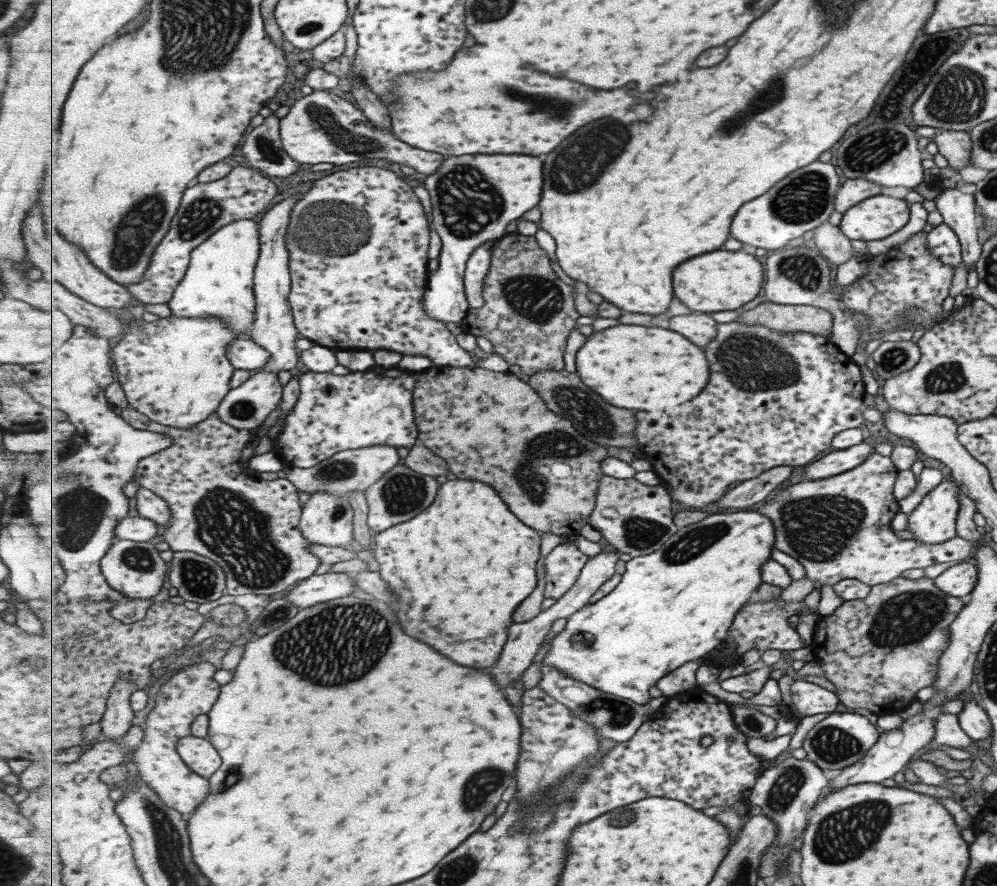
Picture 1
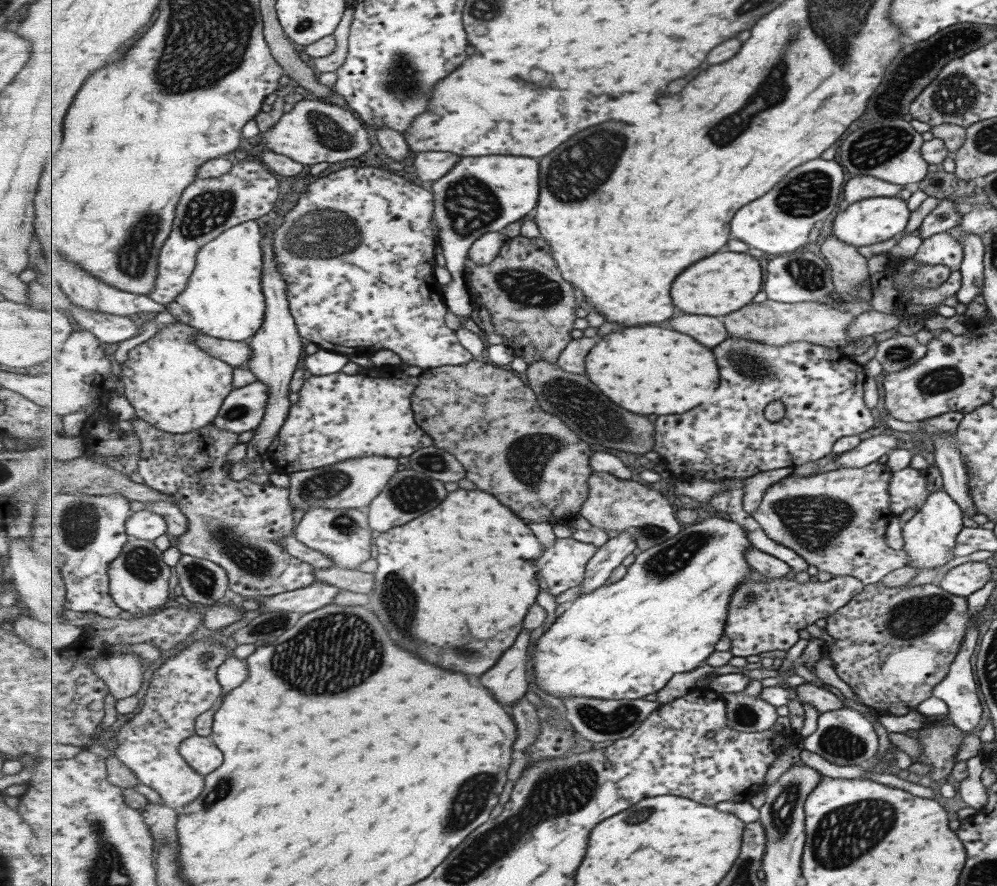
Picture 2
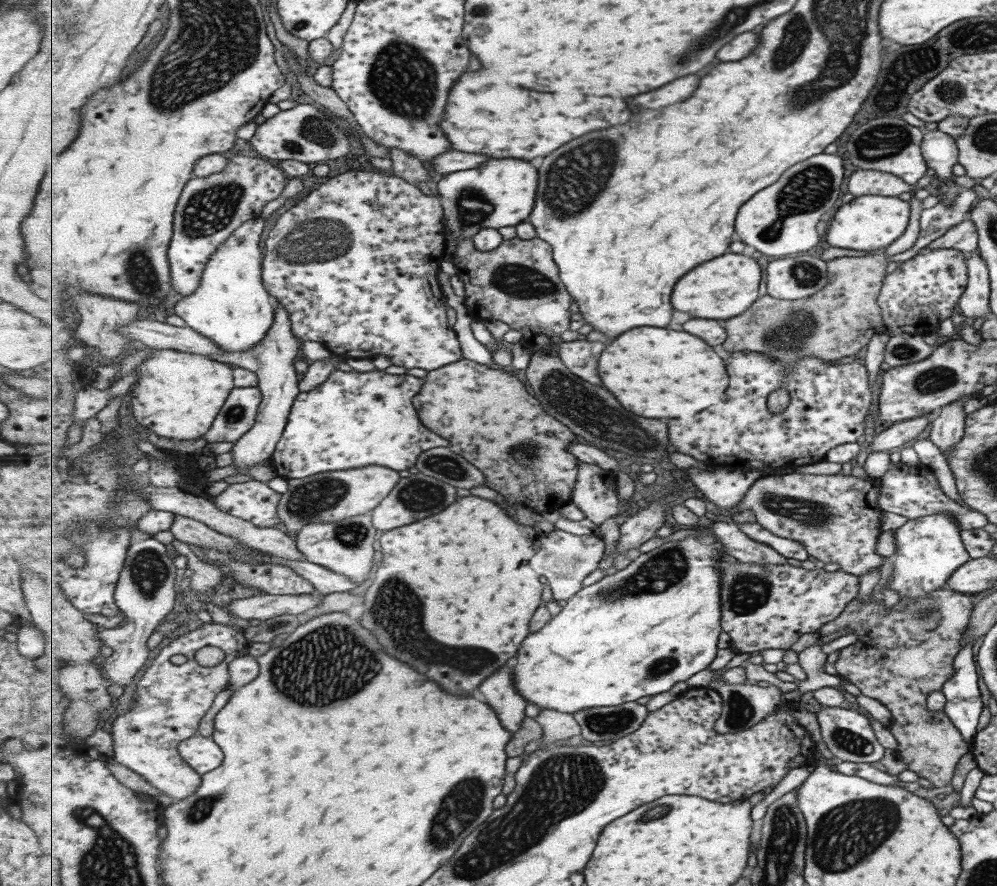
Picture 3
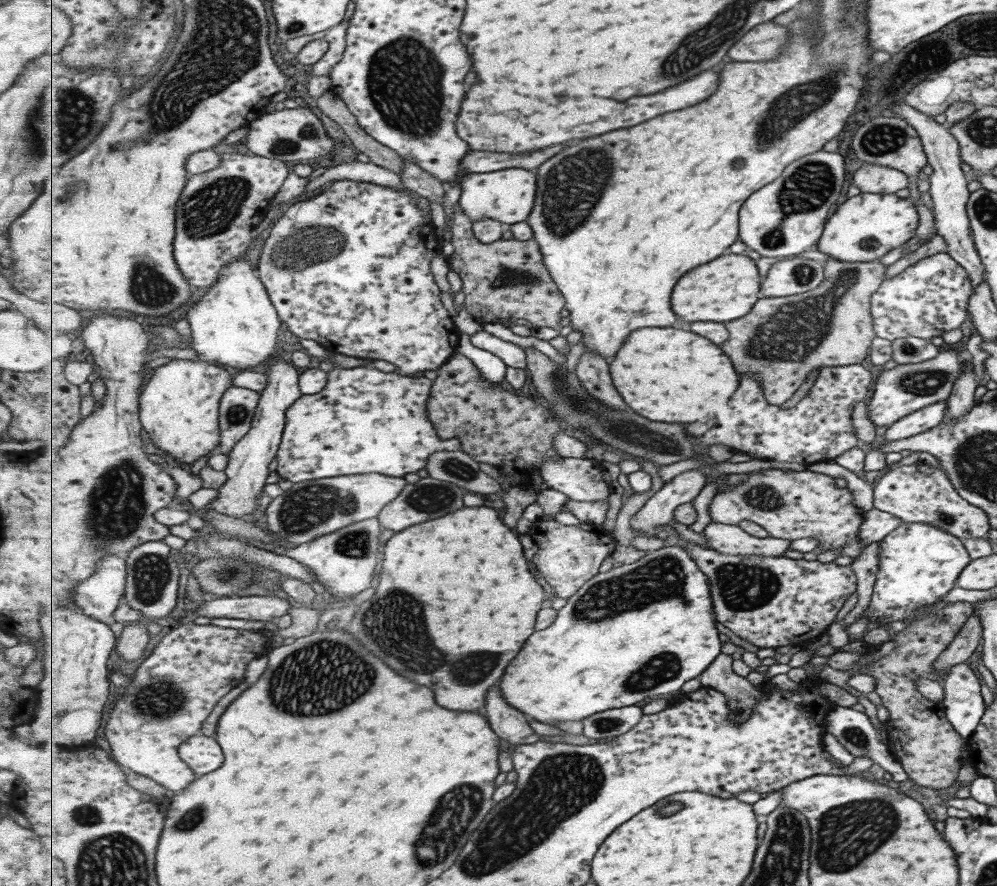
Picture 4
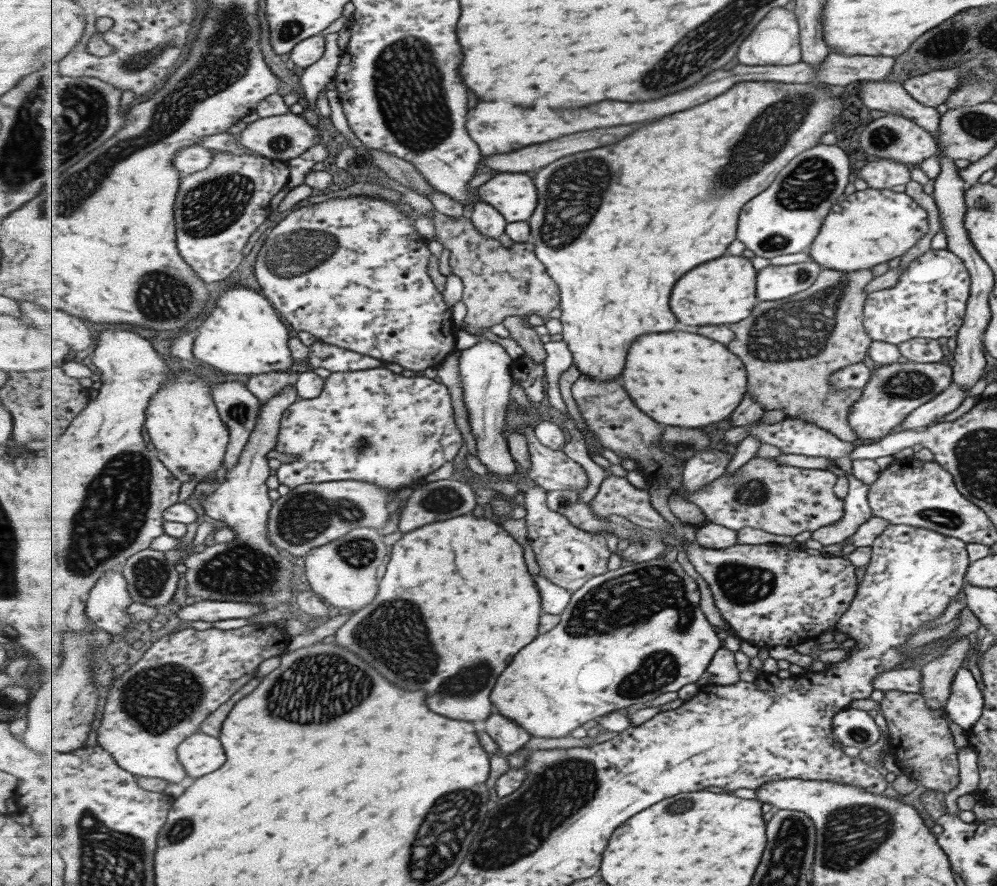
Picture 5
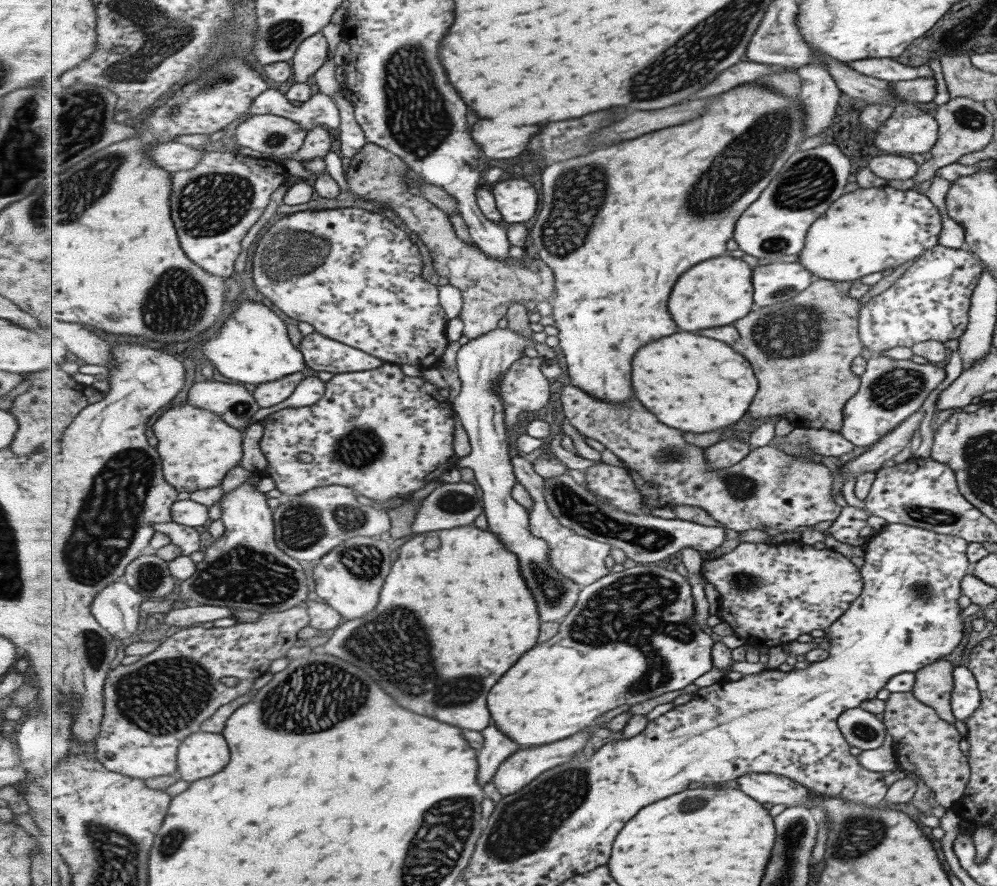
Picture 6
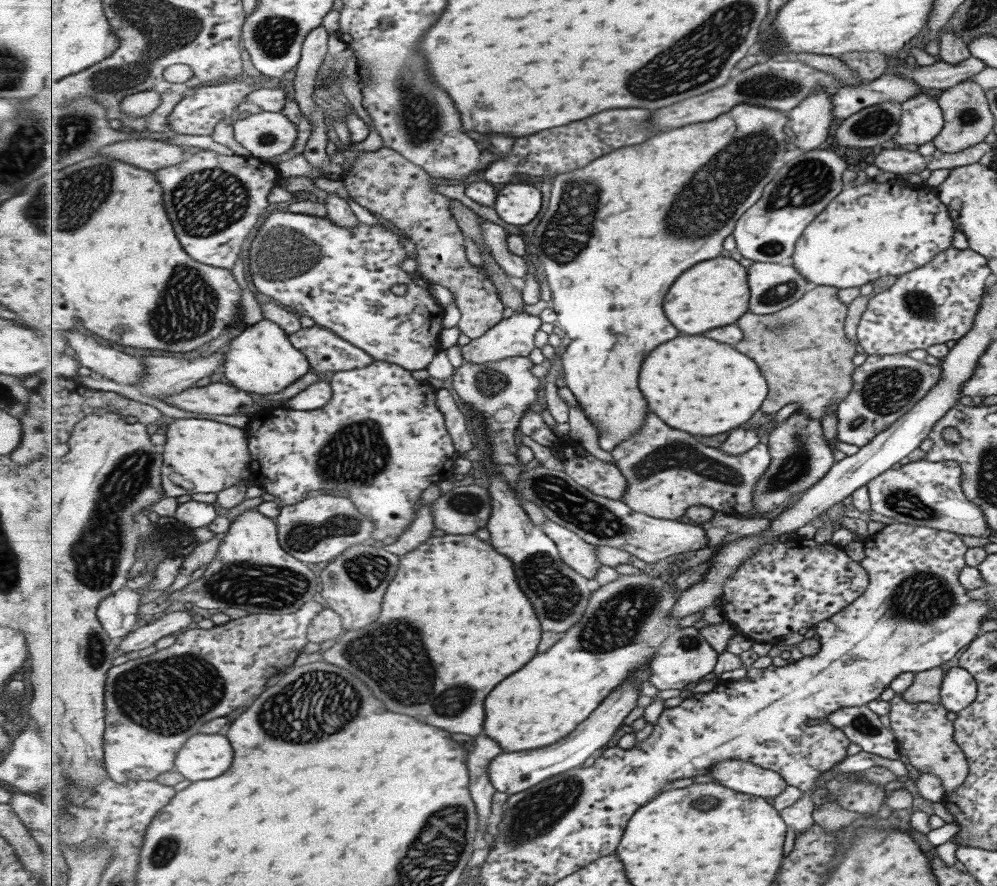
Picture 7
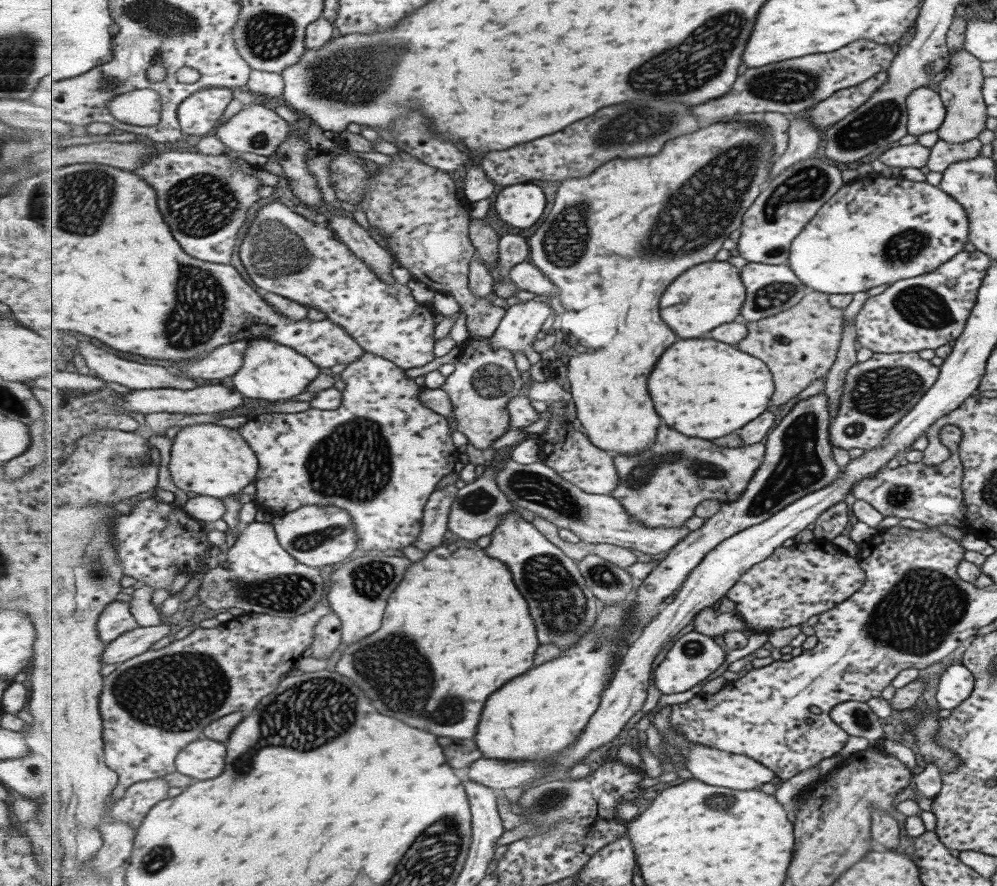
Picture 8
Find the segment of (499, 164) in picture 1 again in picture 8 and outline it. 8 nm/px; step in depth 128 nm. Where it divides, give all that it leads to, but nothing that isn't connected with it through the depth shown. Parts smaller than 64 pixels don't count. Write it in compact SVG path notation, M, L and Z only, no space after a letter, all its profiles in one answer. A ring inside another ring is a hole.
M535 184L503 188L493 204L500 219L517 228L531 228L547 208L547 194Z

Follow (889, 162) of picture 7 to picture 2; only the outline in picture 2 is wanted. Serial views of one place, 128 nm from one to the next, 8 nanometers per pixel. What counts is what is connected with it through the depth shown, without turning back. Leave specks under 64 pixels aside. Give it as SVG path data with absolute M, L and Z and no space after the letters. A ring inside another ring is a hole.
M871 176L850 177L845 182L845 202L853 203L877 196L893 197L896 192L907 187L909 186L887 183Z

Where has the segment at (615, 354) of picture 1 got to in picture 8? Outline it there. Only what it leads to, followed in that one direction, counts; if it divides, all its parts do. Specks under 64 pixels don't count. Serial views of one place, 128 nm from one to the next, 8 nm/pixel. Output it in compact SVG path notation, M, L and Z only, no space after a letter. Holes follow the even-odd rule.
M679 340L665 352L653 380L649 380L649 392L653 392L665 424L707 440L727 436L759 418L771 405L775 391L776 381L768 364L717 340Z

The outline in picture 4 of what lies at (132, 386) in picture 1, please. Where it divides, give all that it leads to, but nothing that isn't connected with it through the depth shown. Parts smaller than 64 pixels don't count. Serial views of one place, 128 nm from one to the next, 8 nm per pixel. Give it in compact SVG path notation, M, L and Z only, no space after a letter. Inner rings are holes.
M173 359L157 367L143 386L139 397L141 425L152 442L169 456L182 463L197 462L208 452L217 452L215 446L222 437L221 401L233 381L229 370L217 363Z

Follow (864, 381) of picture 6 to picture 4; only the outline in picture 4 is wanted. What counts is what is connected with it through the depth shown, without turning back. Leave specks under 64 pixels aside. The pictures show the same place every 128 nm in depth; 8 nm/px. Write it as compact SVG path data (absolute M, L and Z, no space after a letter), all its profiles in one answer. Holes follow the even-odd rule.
M955 347L939 351L933 358L913 364L898 364L891 369L881 371L875 380L873 396L865 411L874 426L889 426L896 420L916 412L925 406L945 400L949 396L954 380L960 375L962 362Z

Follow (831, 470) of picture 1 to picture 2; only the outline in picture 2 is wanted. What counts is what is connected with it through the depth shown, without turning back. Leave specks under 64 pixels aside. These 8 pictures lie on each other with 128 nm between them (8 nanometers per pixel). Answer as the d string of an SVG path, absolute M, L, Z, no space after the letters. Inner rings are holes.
M875 435L864 440L847 452L836 454L830 459L839 464L840 468L861 468L877 462L879 456L895 449L893 435Z

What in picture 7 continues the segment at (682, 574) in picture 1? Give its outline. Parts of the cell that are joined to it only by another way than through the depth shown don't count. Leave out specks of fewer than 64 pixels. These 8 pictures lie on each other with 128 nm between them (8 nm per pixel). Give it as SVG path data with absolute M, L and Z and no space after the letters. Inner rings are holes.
M656 572L621 575L608 585L593 585L584 619L564 634L553 648L537 654L521 672L503 680L501 686L489 694L484 732L499 743L504 753L551 747L571 735L629 678L633 677L640 689L643 684L641 668L645 664L650 664L649 683L659 690L685 690L711 674L719 660L717 650L703 637L701 629L683 628L681 620L671 618L683 592L676 582L671 584L665 575Z

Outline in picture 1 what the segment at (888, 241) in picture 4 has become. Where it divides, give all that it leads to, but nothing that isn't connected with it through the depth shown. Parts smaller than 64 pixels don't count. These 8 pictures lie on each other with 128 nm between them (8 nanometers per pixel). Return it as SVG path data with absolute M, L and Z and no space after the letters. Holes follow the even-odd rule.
M879 193L843 213L838 229L849 240L881 240L908 221L908 204Z

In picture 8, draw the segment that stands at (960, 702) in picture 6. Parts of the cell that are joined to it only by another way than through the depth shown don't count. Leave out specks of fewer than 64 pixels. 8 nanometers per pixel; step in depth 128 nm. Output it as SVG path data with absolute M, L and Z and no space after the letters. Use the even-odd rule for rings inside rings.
M953 662L939 676L935 700L939 709L951 710L971 694L973 678L960 663Z

